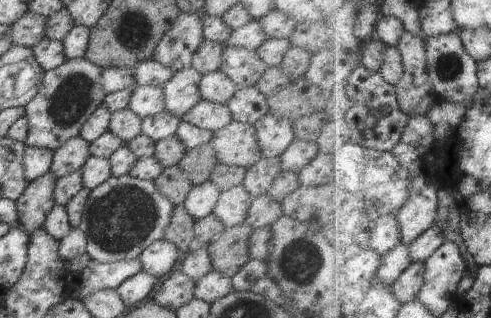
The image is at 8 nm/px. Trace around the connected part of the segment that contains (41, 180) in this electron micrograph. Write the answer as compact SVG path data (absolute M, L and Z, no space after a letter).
M45 173L30 181L23 194L16 200L18 225L27 234L33 234L35 230L43 227L47 214L56 205L53 198L55 183L53 174Z

